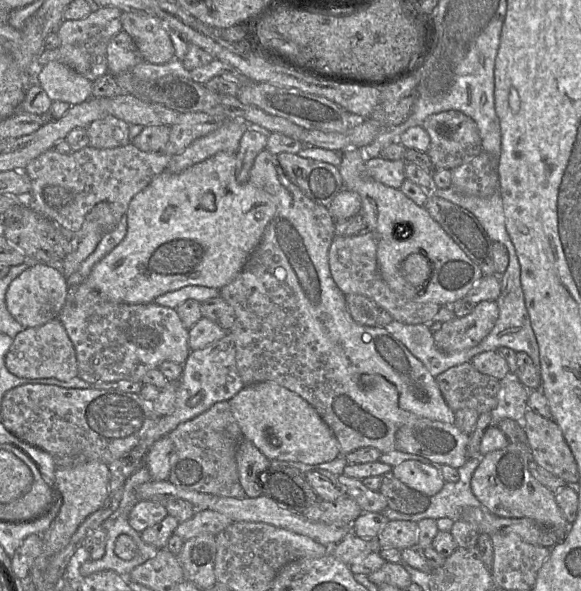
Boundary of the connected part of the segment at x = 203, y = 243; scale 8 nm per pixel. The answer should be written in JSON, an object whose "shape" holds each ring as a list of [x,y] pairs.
{"shape":[[[220,151],[180,173],[171,173],[164,170],[155,176],[151,182],[138,192],[129,202],[126,212],[128,225],[125,237],[117,246],[94,265],[89,276],[87,276],[84,281],[74,289],[74,302],[76,304],[81,304],[90,292],[96,292],[101,297],[111,302],[128,304],[151,303],[158,296],[187,285],[200,285],[219,290],[235,279],[243,269],[253,250],[259,245],[266,226],[273,218],[277,209],[275,199],[269,193],[256,187],[250,182],[239,183],[236,179],[235,172],[236,153]]]}

